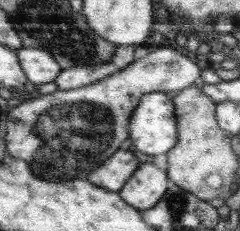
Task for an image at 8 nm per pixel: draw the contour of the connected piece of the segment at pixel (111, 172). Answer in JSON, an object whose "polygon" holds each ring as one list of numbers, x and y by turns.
{"polygon":[[118,150,86,179,108,191,119,192,138,168,138,158,130,150]]}

